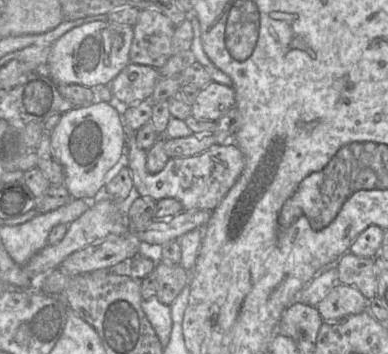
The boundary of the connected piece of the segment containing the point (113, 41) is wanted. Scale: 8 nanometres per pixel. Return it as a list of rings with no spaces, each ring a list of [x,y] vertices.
[[[95,21],[76,27],[51,46],[47,66],[56,85],[78,84],[85,87],[109,85],[130,63],[133,27],[113,22]]]

